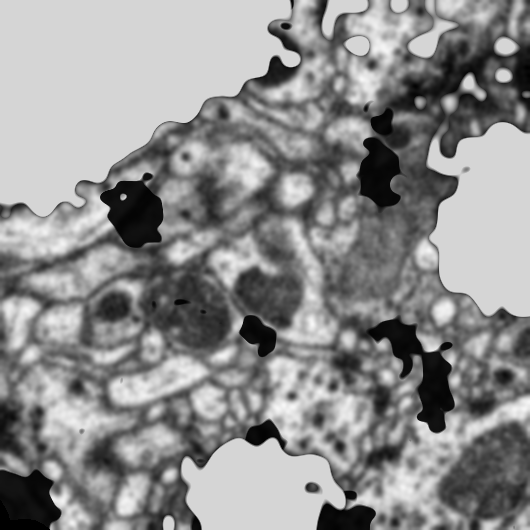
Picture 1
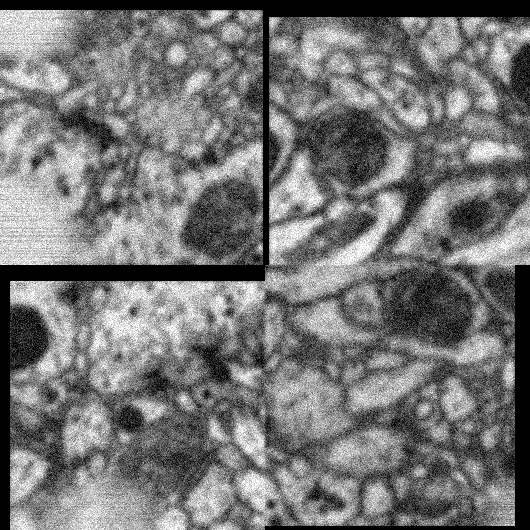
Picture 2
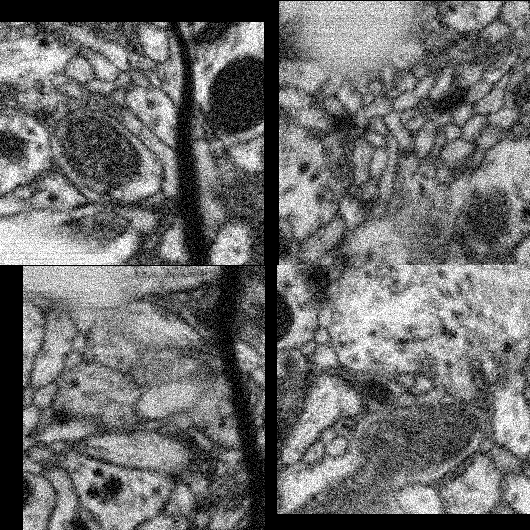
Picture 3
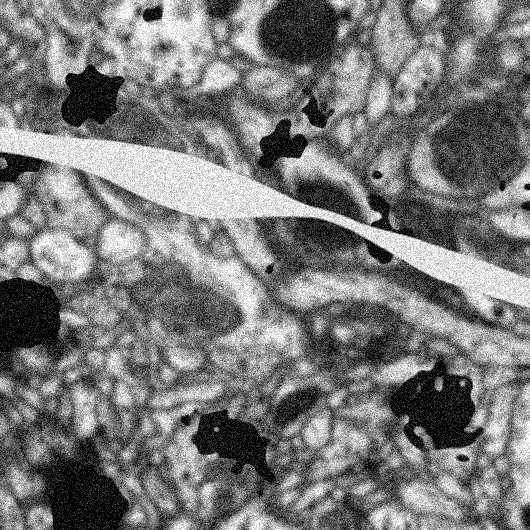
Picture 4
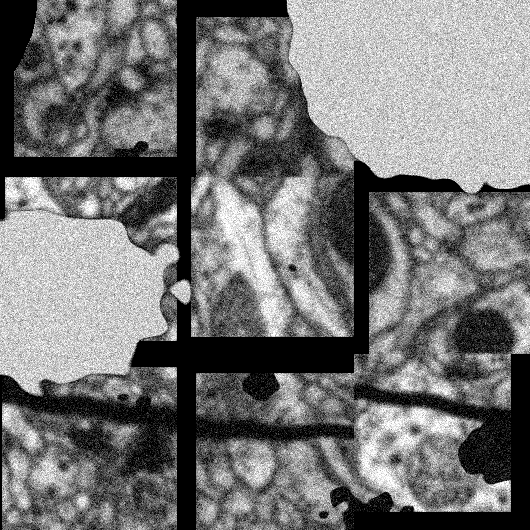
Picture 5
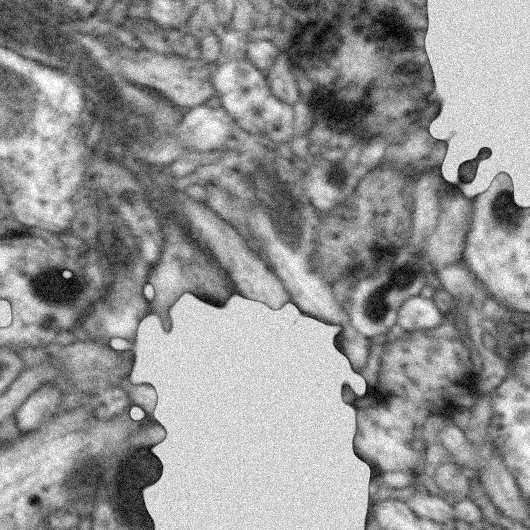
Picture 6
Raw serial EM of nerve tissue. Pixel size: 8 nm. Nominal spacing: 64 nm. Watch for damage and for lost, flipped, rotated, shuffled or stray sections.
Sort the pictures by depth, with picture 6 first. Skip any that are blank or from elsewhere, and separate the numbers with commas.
6, 5, 4, 3, 2, 1

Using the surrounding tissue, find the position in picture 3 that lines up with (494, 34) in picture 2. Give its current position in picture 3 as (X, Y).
(198, 59)

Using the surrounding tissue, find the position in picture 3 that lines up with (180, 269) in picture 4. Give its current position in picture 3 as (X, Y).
(348, 486)

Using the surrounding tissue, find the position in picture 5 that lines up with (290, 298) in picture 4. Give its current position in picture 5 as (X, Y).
(273, 235)

